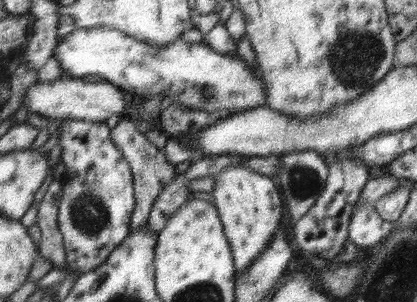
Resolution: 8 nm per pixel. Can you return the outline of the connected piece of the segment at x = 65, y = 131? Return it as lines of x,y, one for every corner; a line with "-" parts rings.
63,119
57,128
61,143
61,156
66,164
63,181
63,197
59,202
57,228
63,237
67,268
77,270
79,275
101,266
111,251
129,234
131,216
135,208
132,172
124,154
110,140
110,129
105,122

